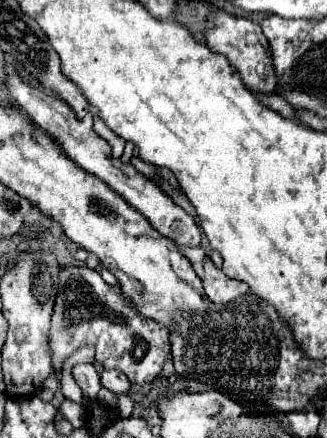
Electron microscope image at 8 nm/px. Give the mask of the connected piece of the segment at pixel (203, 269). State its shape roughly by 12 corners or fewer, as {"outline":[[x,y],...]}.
{"outline":[[183,248],[213,302],[231,302],[249,286],[227,278],[201,248]]}

